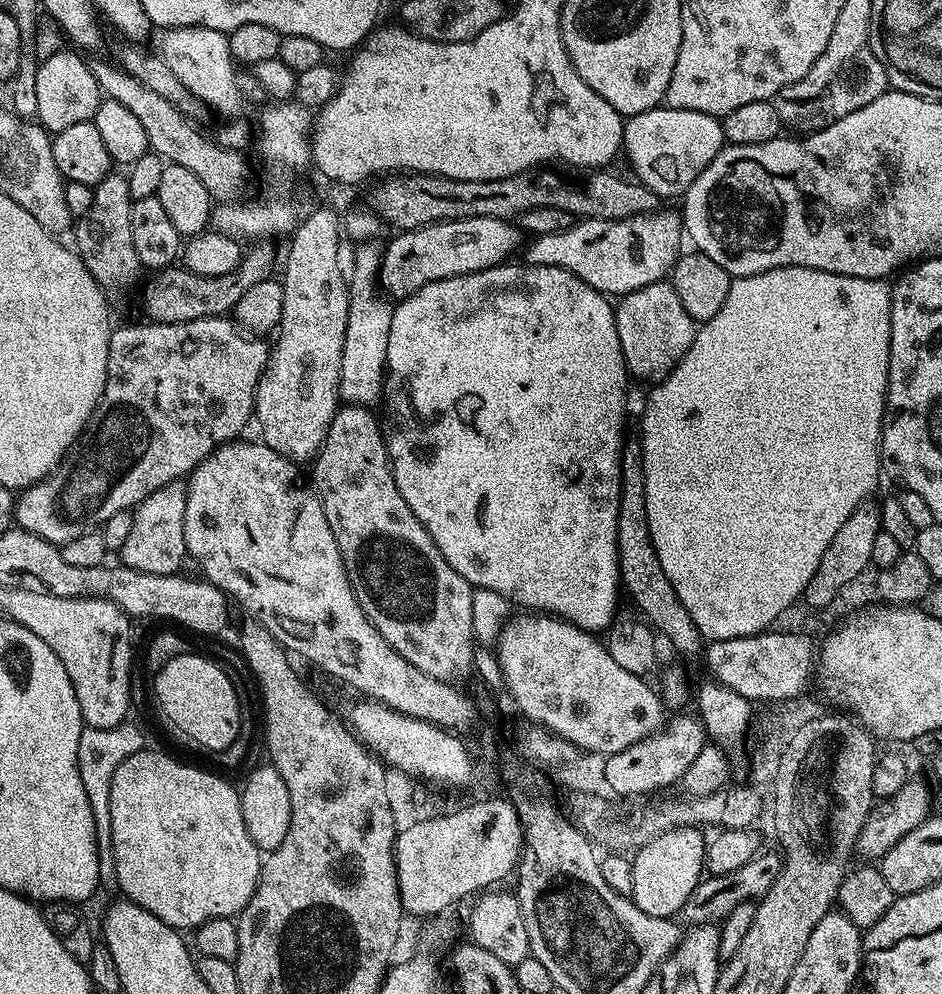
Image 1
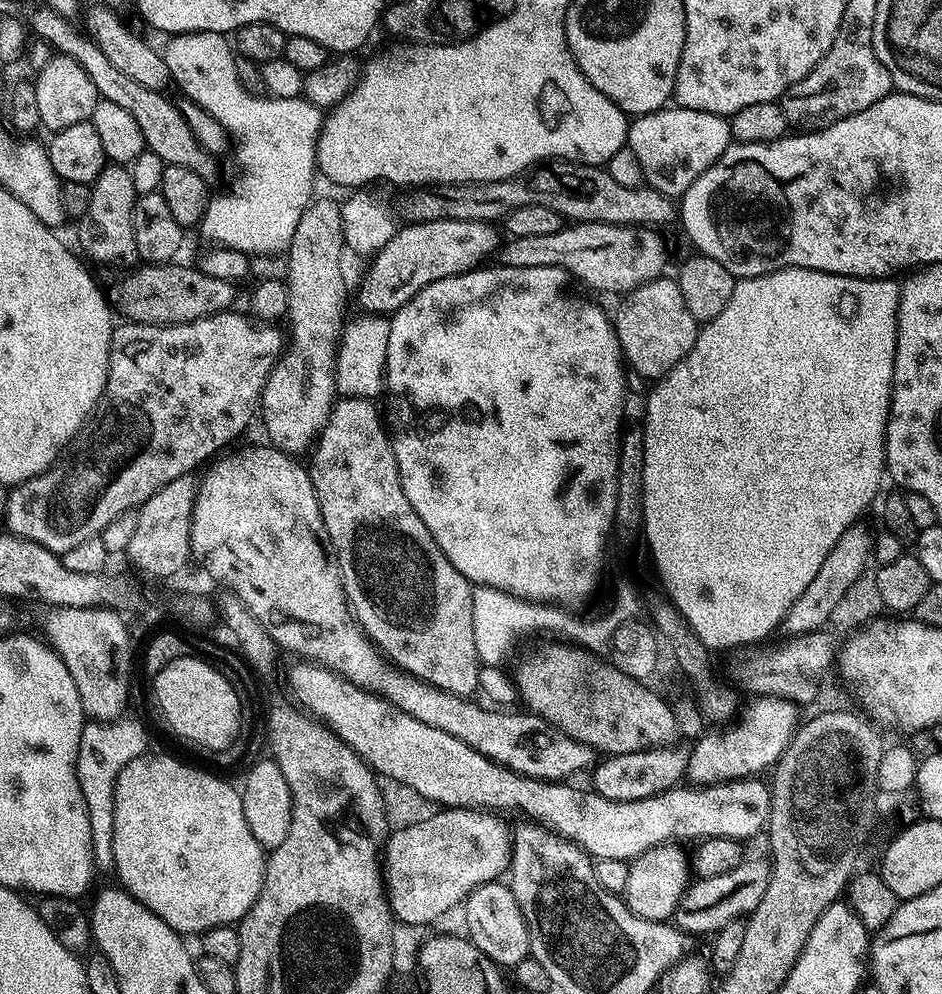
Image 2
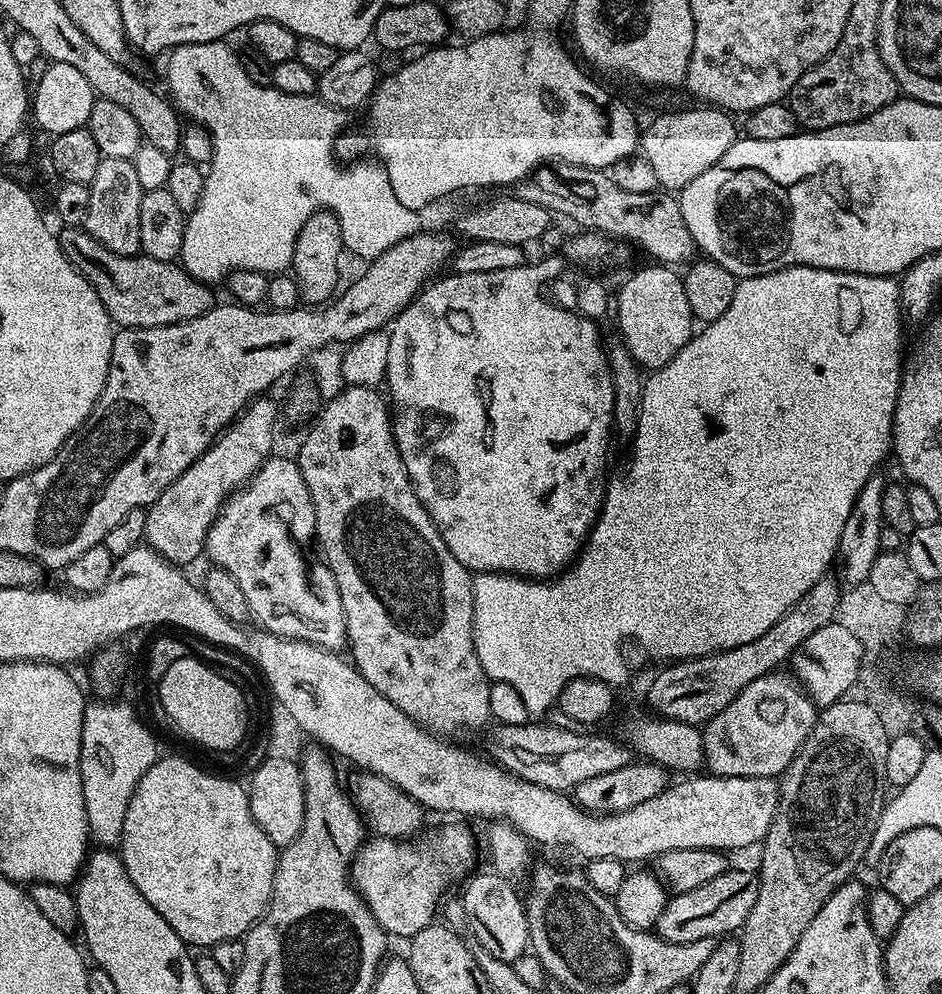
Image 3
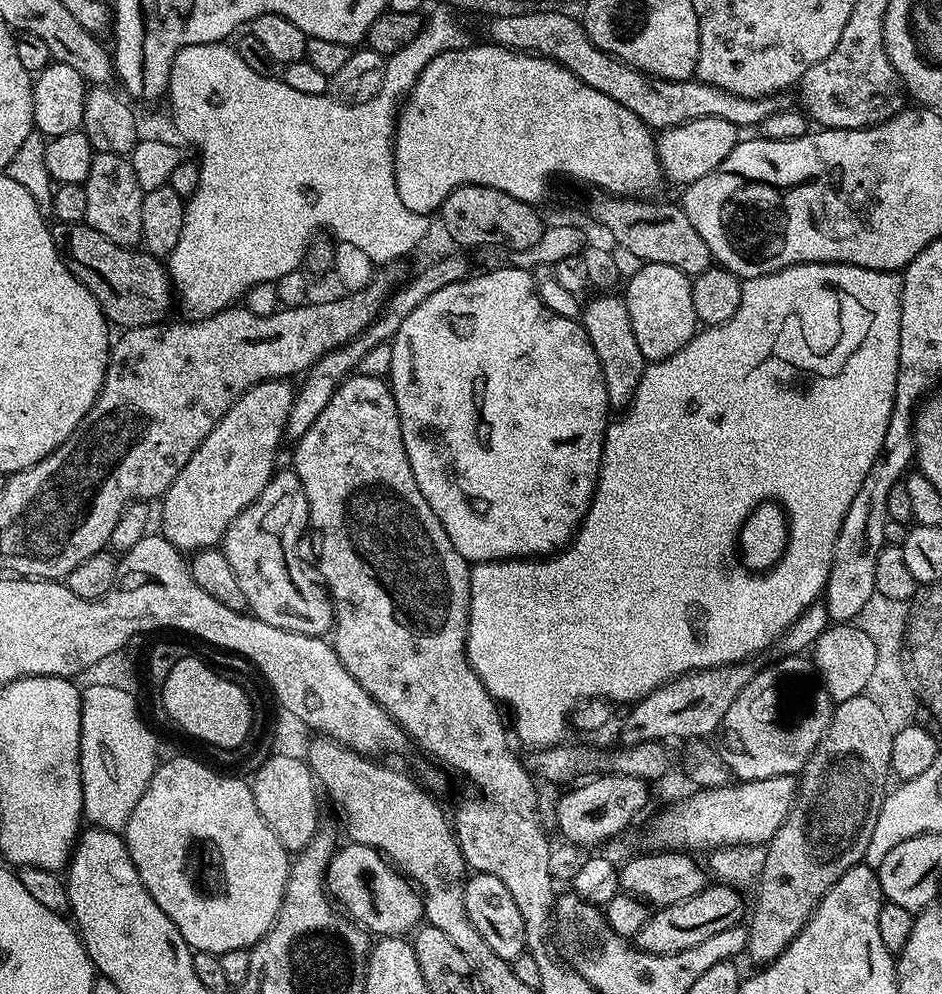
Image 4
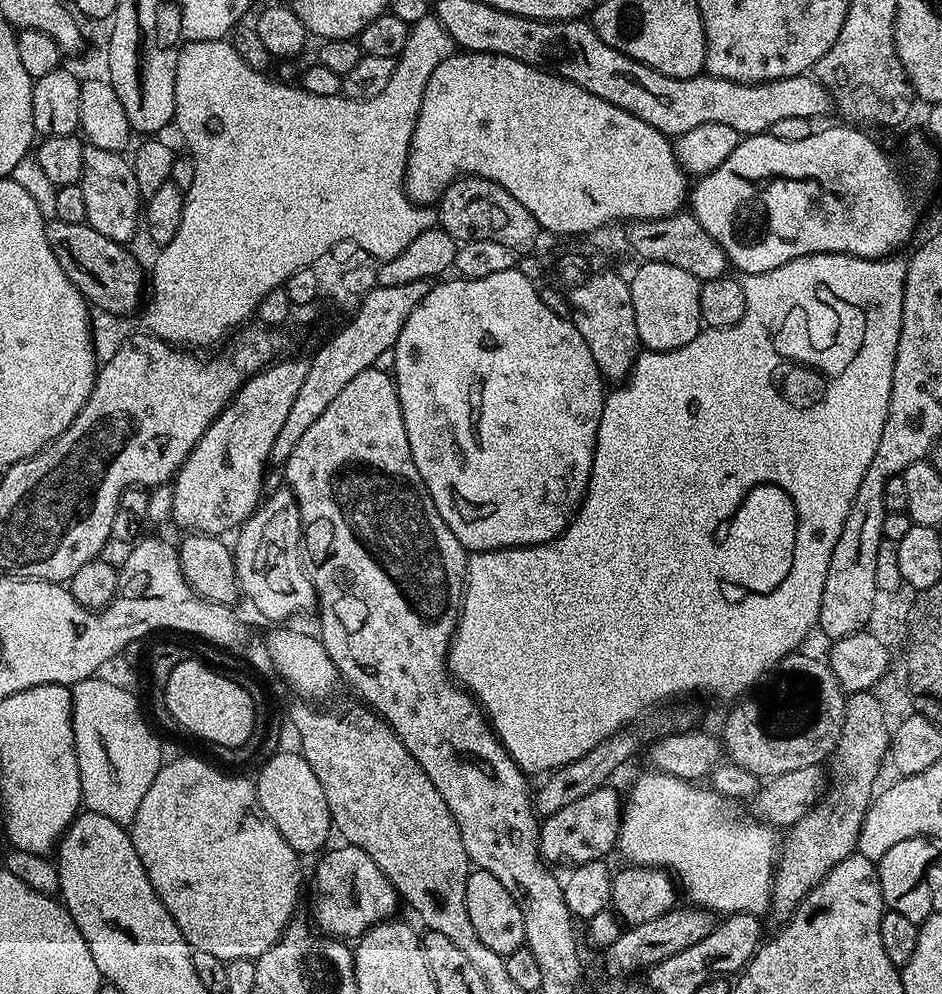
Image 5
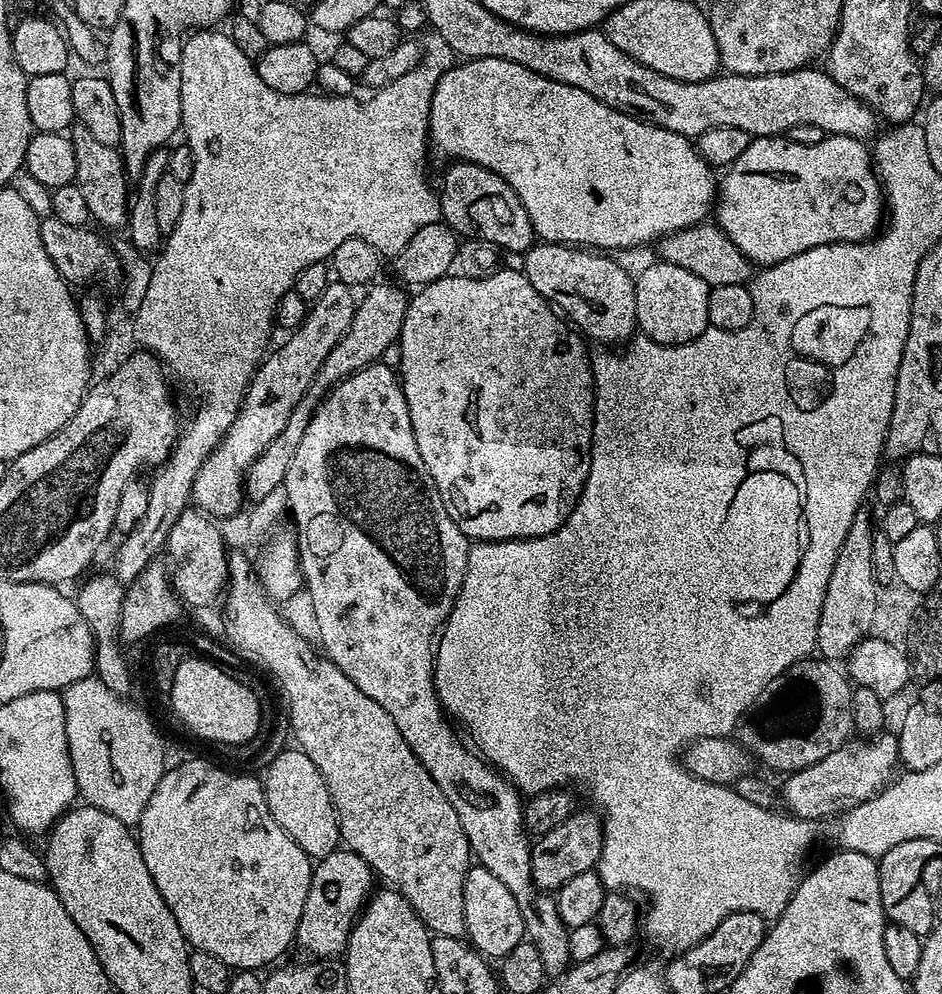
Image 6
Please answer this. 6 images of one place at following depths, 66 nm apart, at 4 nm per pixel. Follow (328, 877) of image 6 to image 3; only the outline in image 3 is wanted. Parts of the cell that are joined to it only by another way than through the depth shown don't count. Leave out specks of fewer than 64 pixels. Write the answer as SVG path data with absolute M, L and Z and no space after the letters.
M456 823L460 824L425 831L415 839L373 835L357 850L350 869L350 883L389 937L411 938L433 923L438 916L440 895L447 890L448 883L463 881L477 867L477 837L476 840L472 837L471 830L464 825L467 823Z

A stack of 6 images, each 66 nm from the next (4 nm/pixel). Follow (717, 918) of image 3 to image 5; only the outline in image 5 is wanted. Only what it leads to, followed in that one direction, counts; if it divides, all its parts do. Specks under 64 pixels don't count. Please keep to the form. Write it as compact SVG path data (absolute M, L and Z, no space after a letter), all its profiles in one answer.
M677 906L658 918L650 918L650 922L625 927L620 937L608 948L603 949L605 970L612 976L624 976L638 968L647 970L686 950L686 946L702 942L702 938L706 938L706 934L710 934L714 927L713 913L707 908L687 907Z

